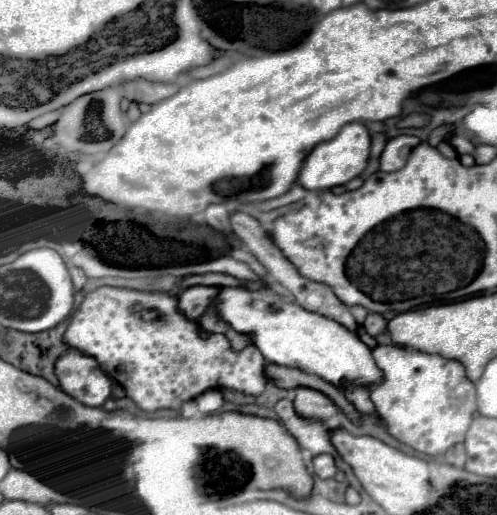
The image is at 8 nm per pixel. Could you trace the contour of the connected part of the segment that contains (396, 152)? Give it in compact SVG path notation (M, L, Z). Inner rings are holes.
M398 135L388 141L384 153L380 155L380 169L382 171L398 171L404 167L410 151L420 143L414 135Z

